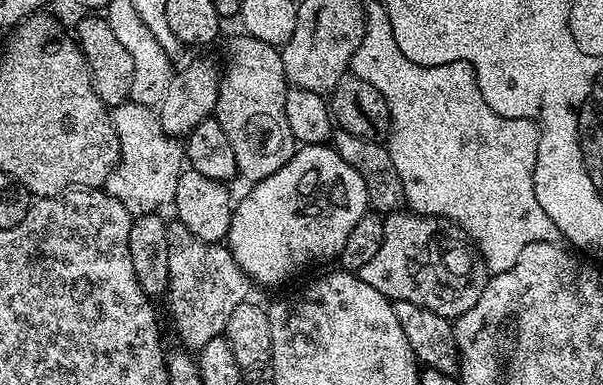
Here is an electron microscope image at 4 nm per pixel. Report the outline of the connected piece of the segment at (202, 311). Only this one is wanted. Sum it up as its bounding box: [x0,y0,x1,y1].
[167,227,250,351]

